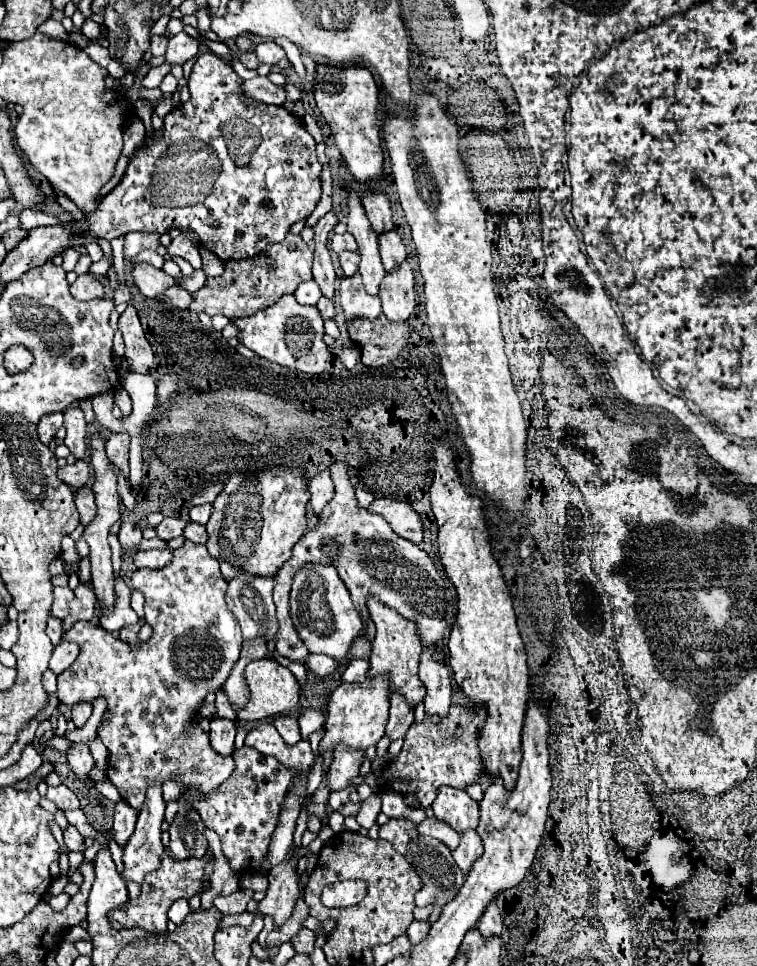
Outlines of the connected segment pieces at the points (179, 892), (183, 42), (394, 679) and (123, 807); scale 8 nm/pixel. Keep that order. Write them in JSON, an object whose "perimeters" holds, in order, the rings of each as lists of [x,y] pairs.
{"perimeters":[[[[166,850],[164,858],[160,858],[160,870],[146,874],[140,896],[136,900],[128,900],[124,906],[112,909],[108,916],[127,929],[146,928],[146,930],[156,930],[156,932],[164,934],[166,932],[166,912],[172,906],[172,902],[176,902],[180,898],[190,900],[192,896],[202,894],[210,888],[210,884],[204,886],[204,868],[206,868],[208,860],[210,860],[210,852],[206,852],[204,858],[176,860],[176,858],[172,858],[172,852]]],[[[180,32],[170,38],[170,50],[166,52],[166,60],[174,66],[174,64],[184,64],[196,54],[198,54],[198,40]]],[[[370,598],[366,602],[366,606],[370,612],[370,618],[376,624],[376,640],[372,644],[372,654],[370,654],[370,676],[380,676],[380,674],[388,672],[392,692],[404,694],[404,698],[412,706],[416,706],[426,694],[424,682],[420,682],[420,678],[418,678],[422,642],[420,642],[420,636],[416,634],[416,624],[412,620],[404,618],[402,614],[398,614],[396,610],[384,606],[378,598]]],[[[124,800],[116,802],[116,810],[114,810],[114,840],[124,846],[128,842],[128,838],[132,836],[132,830],[136,826],[136,818],[138,818],[138,810],[128,806]]]]}

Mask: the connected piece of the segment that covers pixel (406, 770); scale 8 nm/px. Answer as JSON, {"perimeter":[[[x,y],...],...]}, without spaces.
{"perimeter":[[[452,704],[448,716],[432,718],[426,714],[422,722],[414,722],[404,736],[404,746],[398,758],[384,764],[382,774],[376,784],[380,792],[398,792],[398,794],[414,794],[418,808],[428,808],[434,802],[436,790],[444,784],[456,788],[468,788],[478,782],[486,770],[480,758],[480,750],[476,746],[476,738],[480,736],[480,726],[484,726],[484,718],[488,712],[480,704],[472,704],[464,708],[462,704]]]}

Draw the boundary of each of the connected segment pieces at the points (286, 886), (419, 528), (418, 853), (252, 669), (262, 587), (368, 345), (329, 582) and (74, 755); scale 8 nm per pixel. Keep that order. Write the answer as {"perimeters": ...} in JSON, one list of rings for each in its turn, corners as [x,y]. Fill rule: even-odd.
{"perimeters":[[[[290,846],[290,852],[286,856],[284,862],[280,862],[278,866],[274,866],[268,874],[268,892],[266,898],[258,904],[258,912],[266,912],[274,918],[276,926],[282,926],[292,910],[294,904],[300,896],[298,892],[298,858],[302,858],[308,852],[308,848],[304,846]]],[[[374,496],[374,502],[368,506],[368,510],[384,516],[398,536],[402,536],[414,544],[422,542],[422,538],[424,538],[422,518],[418,516],[418,512],[408,502]]],[[[390,818],[388,824],[380,826],[378,834],[382,840],[388,840],[412,866],[416,866],[416,872],[420,874],[422,884],[424,884],[422,890],[416,894],[416,906],[432,904],[432,906],[442,908],[456,896],[456,890],[460,890],[460,886],[464,884],[464,874],[456,866],[452,852],[440,840],[430,838],[430,836],[420,836],[416,830],[416,824],[406,818],[398,818],[398,820]]],[[[262,658],[262,660],[250,662],[244,670],[244,680],[246,680],[246,686],[250,688],[250,698],[248,698],[248,704],[244,706],[244,710],[236,712],[240,722],[260,722],[270,716],[288,712],[300,704],[298,680],[292,676],[292,672],[288,668],[278,664],[274,658]]],[[[244,574],[246,580],[240,580],[238,576],[228,580],[228,590],[226,590],[226,604],[232,610],[232,614],[236,616],[238,624],[242,626],[242,636],[244,638],[258,638],[258,636],[266,636],[268,638],[268,656],[272,656],[274,652],[274,636],[278,632],[278,620],[276,620],[276,608],[272,602],[272,588],[274,588],[274,580],[272,578],[248,578],[248,574]]],[[[384,314],[376,320],[354,318],[346,324],[352,342],[362,350],[362,362],[374,368],[390,364],[410,338],[408,322],[388,322]]],[[[306,562],[292,580],[290,618],[310,654],[328,654],[342,662],[352,640],[362,630],[362,618],[334,566]]],[[[72,744],[66,752],[66,758],[72,766],[72,770],[76,772],[76,776],[86,782],[86,786],[92,786],[94,782],[88,778],[88,772],[94,768],[94,760],[90,754],[90,748],[86,744]]]]}

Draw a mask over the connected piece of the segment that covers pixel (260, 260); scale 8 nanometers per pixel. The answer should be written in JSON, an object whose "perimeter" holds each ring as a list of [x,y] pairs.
{"perimeter":[[[286,234],[284,242],[266,246],[256,258],[228,260],[224,272],[216,278],[208,278],[206,284],[192,294],[190,312],[206,312],[208,316],[224,314],[228,318],[242,318],[274,304],[284,294],[294,294],[300,282],[312,280],[312,256],[314,252],[298,234]]]}

